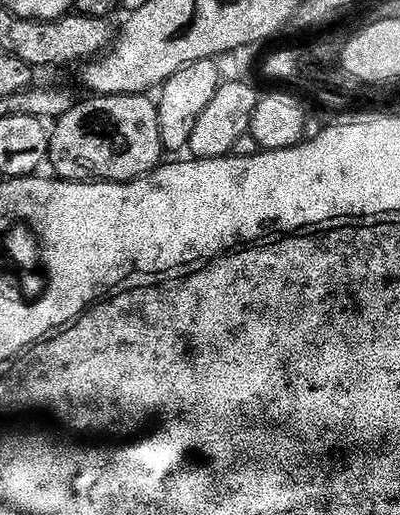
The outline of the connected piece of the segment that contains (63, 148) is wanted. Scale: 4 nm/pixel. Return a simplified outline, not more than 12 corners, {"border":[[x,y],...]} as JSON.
{"border":[[145,94],[74,103],[49,133],[62,180],[125,184],[162,163]]}

